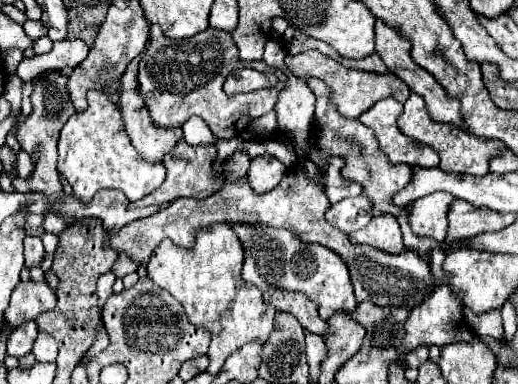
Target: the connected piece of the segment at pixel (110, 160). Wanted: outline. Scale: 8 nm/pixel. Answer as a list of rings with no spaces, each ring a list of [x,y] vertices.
[[[89,91],[87,101],[87,111],[75,113],[61,131],[57,161],[59,173],[67,177],[69,185],[73,187],[73,195],[83,203],[89,203],[101,189],[119,189],[129,197],[131,203],[143,199],[163,183],[163,163],[149,163],[137,153],[125,131],[125,121],[119,107],[111,103],[101,91]]]

